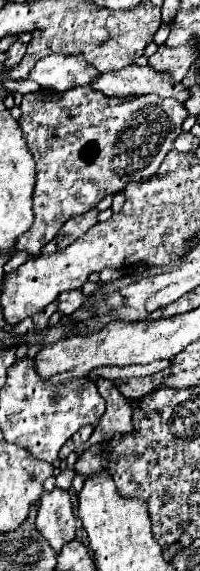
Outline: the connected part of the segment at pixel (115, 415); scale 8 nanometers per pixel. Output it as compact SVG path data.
M98 378L96 382L100 396L106 400L106 412L100 418L98 426L94 428L94 434L90 436L90 440L80 448L88 448L92 442L104 442L110 440L114 434L132 434L134 426L132 426L132 406L130 402L118 392L118 388L114 386L114 382Z

